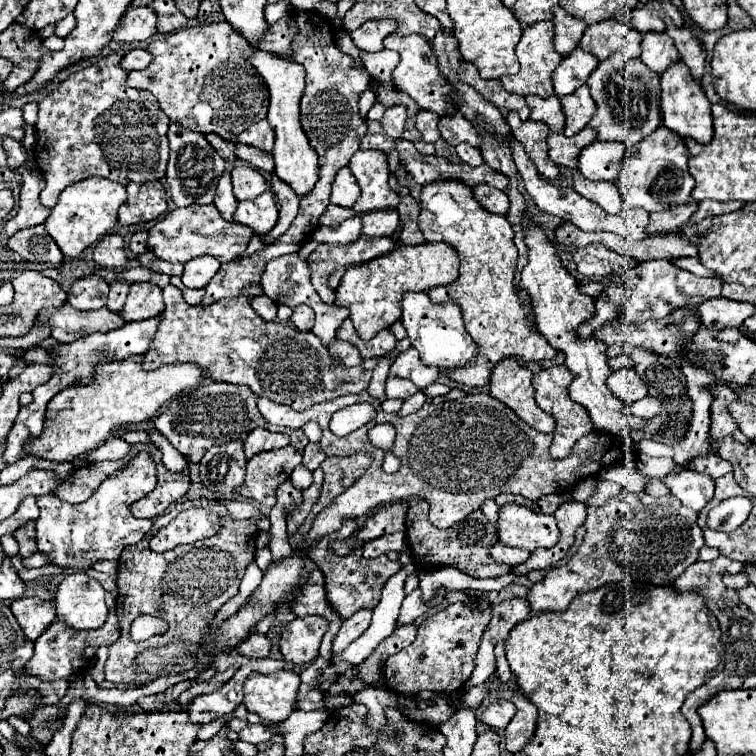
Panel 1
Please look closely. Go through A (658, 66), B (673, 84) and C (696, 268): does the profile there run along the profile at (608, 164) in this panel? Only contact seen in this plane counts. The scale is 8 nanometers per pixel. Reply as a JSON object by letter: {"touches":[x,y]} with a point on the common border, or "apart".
{"A":"apart","B":"apart","C":"apart"}

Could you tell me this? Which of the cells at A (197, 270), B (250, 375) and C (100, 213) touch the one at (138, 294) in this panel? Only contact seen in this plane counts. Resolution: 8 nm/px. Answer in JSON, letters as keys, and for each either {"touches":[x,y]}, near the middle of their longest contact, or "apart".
{"A":"apart","B":{"touches":[163,300]},"C":"apart"}

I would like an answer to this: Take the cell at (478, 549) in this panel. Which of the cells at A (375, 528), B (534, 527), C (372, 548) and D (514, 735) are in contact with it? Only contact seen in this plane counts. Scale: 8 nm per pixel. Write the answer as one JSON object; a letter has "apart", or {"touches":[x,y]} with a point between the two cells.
{"A":{"touches":[406,519]},"B":{"touches":[497,533]},"C":{"touches":[406,539]},"D":"apart"}

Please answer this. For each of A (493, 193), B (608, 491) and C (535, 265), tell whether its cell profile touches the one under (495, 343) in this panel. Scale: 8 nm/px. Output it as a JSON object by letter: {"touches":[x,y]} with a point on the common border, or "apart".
{"A":{"touches":[483,206]},"B":"apart","C":{"touches":[544,335]}}

